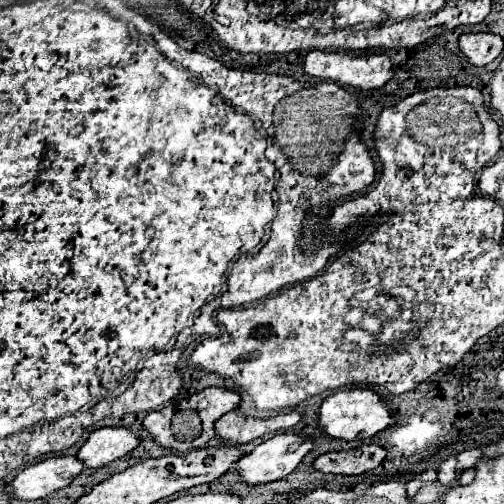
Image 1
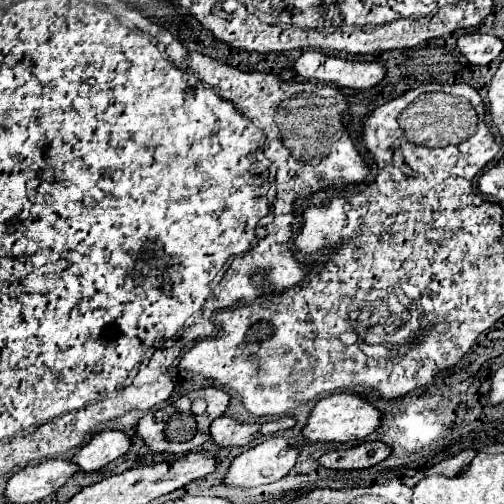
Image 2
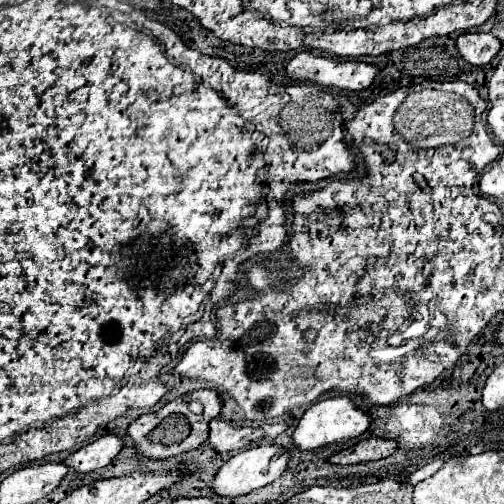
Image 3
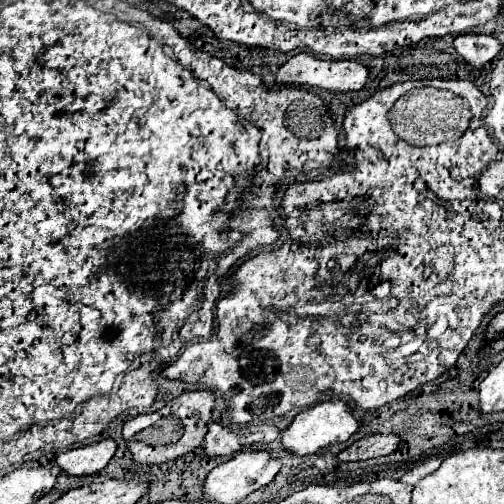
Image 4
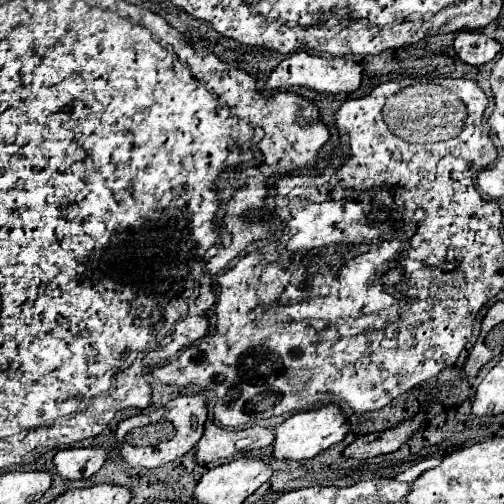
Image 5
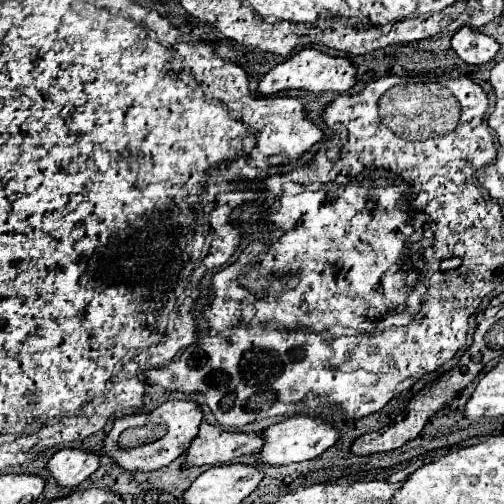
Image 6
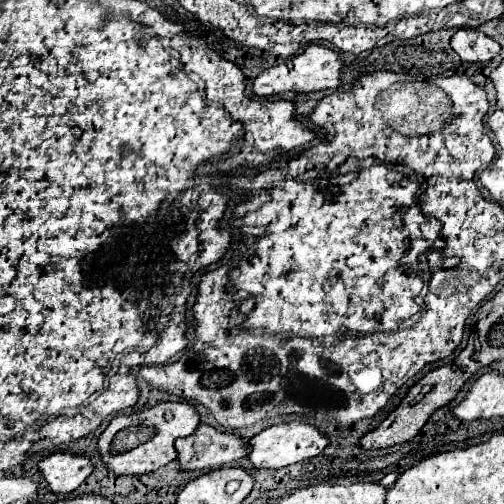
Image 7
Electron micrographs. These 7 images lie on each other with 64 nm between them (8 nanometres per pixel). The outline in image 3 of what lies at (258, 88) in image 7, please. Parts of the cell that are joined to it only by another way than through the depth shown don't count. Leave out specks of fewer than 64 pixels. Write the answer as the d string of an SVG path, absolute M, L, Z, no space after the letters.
M300 52L292 58L286 68L292 80L316 82L322 86L334 86L344 90L364 90L374 82L376 68L372 64L356 62L356 60L338 60L324 58L310 52Z

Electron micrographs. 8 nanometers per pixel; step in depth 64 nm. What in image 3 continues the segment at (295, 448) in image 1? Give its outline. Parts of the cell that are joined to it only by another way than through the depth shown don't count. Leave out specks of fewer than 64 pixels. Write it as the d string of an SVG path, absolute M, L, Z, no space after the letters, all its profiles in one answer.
M260 444L256 448L238 452L216 474L214 492L218 496L222 496L222 498L236 498L236 496L248 494L248 492L252 492L256 488L268 486L270 482L274 482L276 478L282 476L282 472L288 468L288 462L290 462L290 454L284 452L282 446L278 446L278 444Z

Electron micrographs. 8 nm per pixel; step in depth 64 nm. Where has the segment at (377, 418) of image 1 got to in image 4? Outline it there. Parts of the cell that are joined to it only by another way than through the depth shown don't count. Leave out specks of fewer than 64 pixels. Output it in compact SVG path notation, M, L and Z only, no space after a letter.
M334 398L328 402L320 402L304 412L300 412L294 422L290 424L290 428L282 430L282 446L298 456L306 456L306 454L314 454L320 448L326 448L334 442L346 442L354 432L360 430L360 420L352 414L350 406L346 404L346 400Z

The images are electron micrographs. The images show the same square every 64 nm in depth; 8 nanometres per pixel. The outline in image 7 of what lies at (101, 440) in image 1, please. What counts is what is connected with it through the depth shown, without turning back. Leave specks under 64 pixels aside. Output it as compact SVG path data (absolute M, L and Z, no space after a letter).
M56 452L44 458L38 468L48 480L50 490L56 494L74 492L94 472L94 464L90 458L76 456L70 452Z

